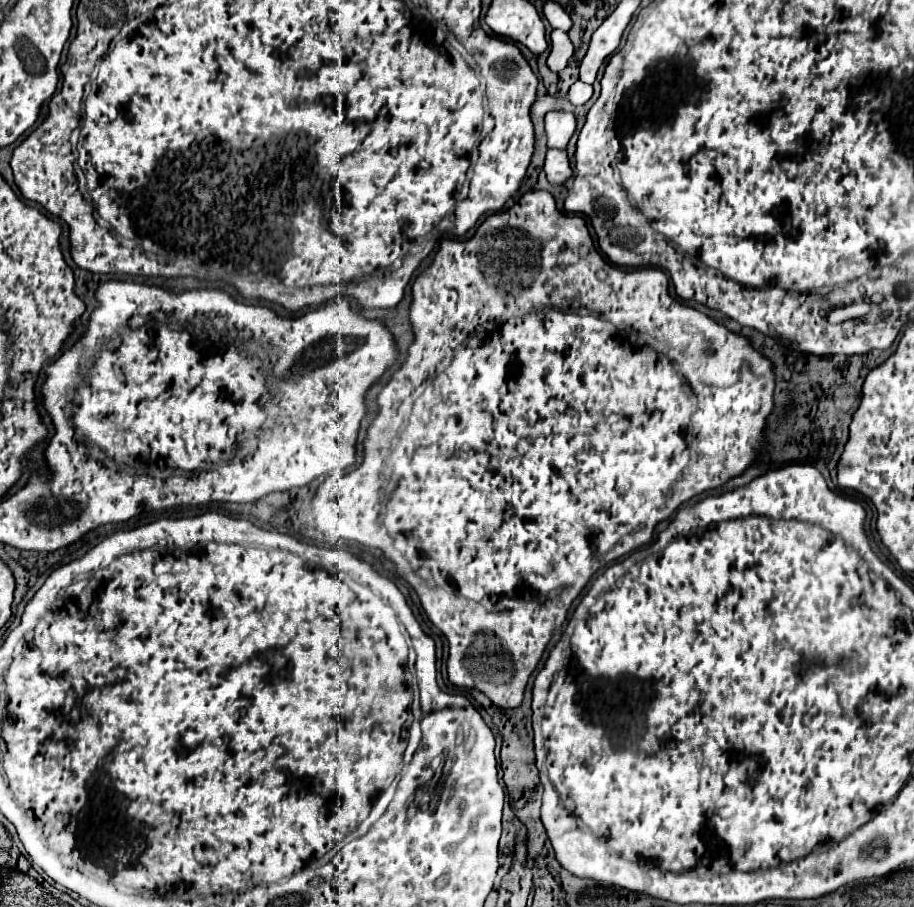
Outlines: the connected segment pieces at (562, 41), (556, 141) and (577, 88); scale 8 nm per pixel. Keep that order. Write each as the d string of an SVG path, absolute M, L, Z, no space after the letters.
M554 29L550 37L552 37L552 49L548 55L548 67L550 67L550 71L560 73L570 63L572 55L574 55L574 45L572 45L568 33L564 33L560 29Z
M550 111L546 115L546 135L548 135L548 147L566 149L570 137L576 131L576 117L574 113L566 111Z
M576 81L576 83L570 87L570 91L568 91L568 99L570 99L570 103L572 103L574 107L584 105L590 97L592 97L592 85L586 85L586 83L582 83L582 81Z

